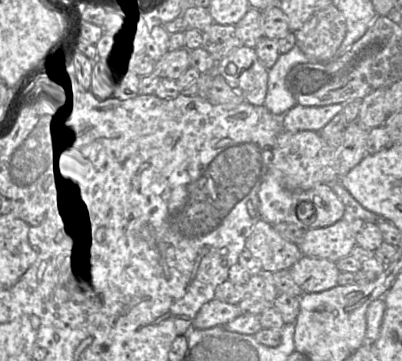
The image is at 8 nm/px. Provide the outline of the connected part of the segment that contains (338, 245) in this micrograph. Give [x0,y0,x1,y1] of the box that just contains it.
[299,219,356,262]

